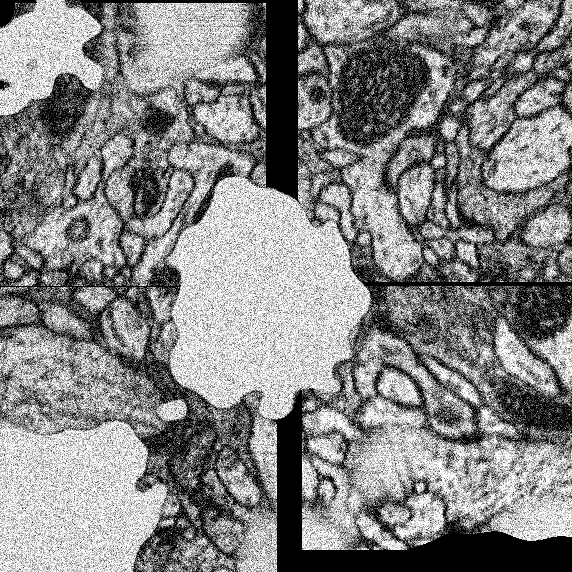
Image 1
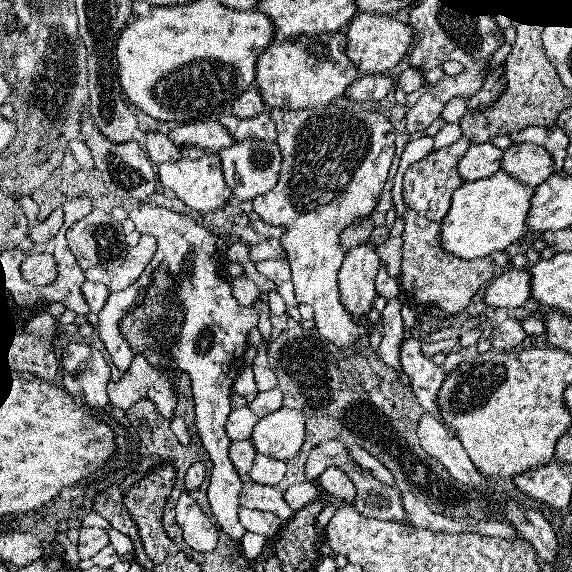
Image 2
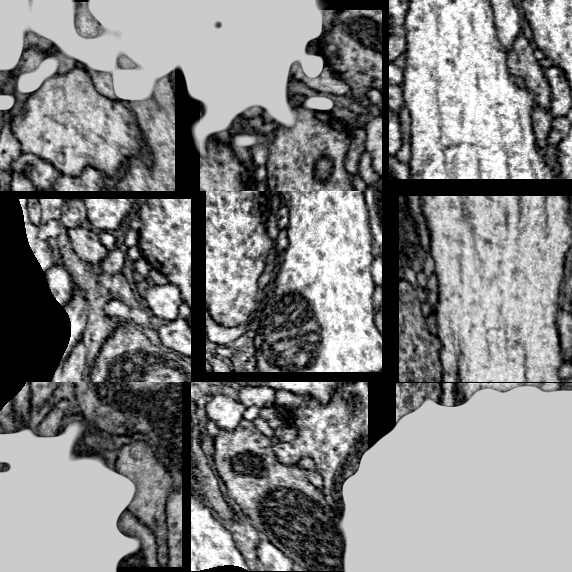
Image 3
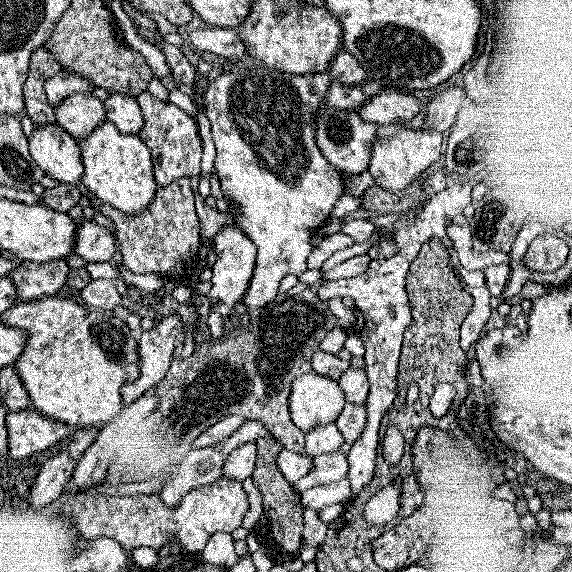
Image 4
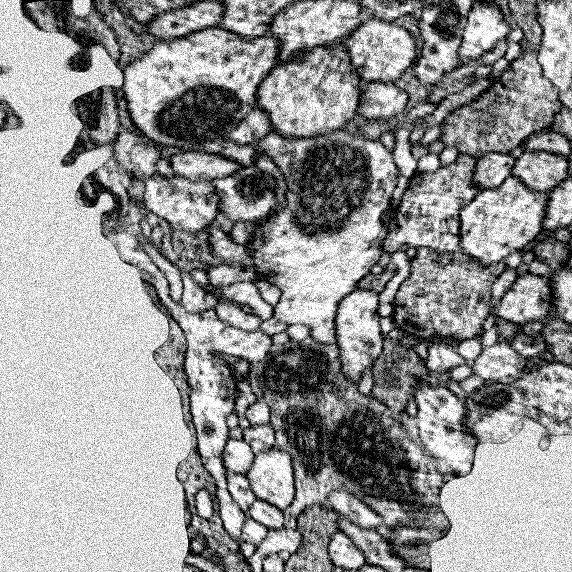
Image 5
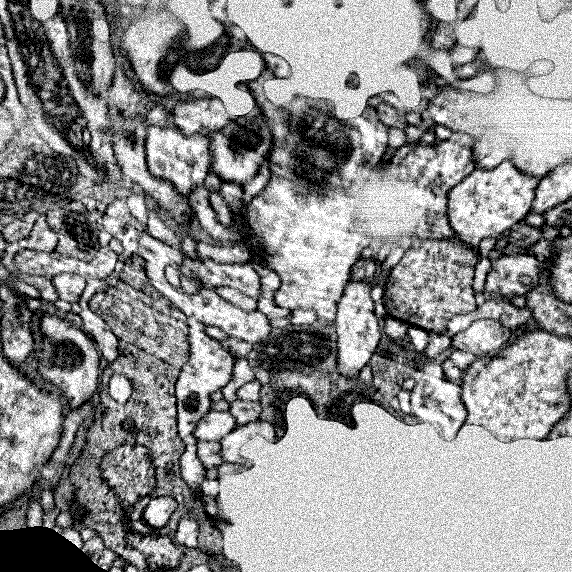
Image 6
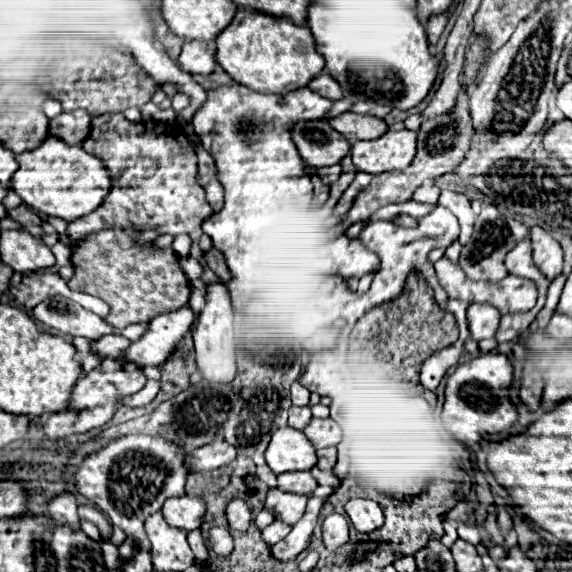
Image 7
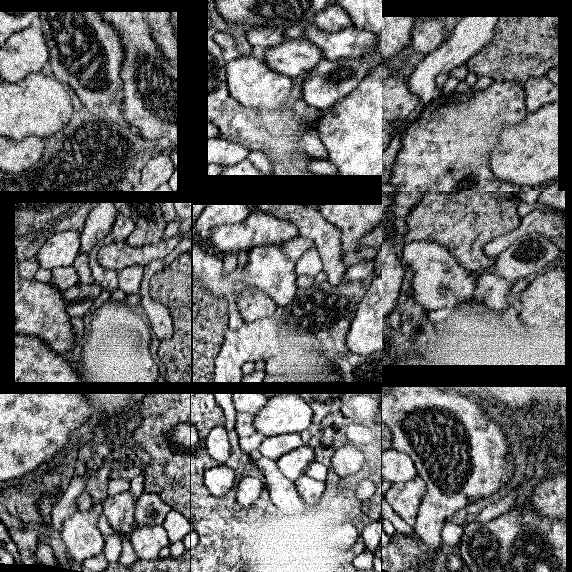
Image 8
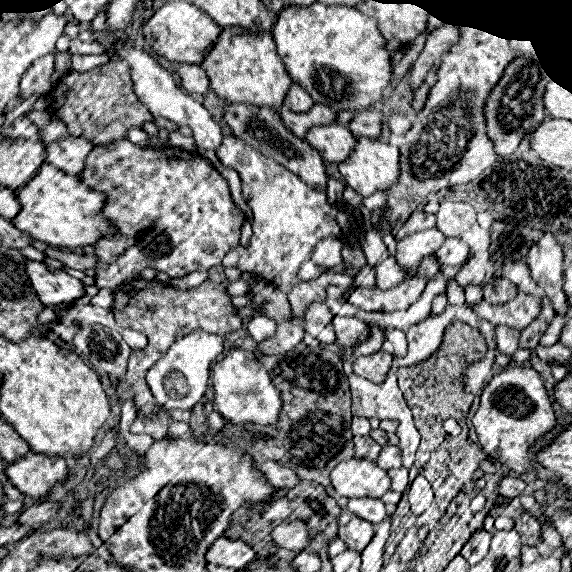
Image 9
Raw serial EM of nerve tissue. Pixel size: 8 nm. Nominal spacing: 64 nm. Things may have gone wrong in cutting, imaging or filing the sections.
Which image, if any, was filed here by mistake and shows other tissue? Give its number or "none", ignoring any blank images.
3

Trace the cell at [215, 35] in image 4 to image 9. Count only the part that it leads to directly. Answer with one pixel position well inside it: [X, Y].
[194, 80]

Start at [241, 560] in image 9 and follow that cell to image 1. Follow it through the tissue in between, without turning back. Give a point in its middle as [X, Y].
[398, 387]

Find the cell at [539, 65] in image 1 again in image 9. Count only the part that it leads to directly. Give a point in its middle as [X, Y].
[99, 104]

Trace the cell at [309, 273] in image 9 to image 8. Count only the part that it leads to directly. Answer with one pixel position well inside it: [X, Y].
[318, 169]

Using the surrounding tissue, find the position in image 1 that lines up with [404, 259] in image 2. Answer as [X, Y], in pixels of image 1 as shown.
[455, 190]

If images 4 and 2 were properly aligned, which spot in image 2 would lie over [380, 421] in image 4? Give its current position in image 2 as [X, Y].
[207, 456]

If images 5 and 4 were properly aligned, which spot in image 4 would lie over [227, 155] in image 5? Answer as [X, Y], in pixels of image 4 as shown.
[360, 94]

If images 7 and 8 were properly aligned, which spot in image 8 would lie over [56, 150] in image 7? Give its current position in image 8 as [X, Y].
[543, 119]

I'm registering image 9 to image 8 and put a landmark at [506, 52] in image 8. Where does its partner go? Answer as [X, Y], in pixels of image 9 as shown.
[117, 109]

